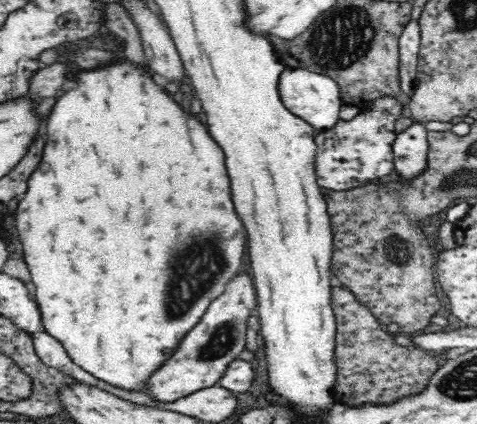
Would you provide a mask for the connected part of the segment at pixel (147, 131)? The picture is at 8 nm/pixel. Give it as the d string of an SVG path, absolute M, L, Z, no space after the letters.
M124 59L116 65L82 73L82 85L62 95L50 117L48 117L48 143L44 147L42 161L38 169L28 179L28 191L20 197L16 211L16 235L22 245L22 259L26 261L32 283L36 285L36 301L42 313L42 325L48 335L56 337L68 351L68 357L84 371L94 375L98 381L104 381L116 389L124 391L144 391L150 383L150 375L164 365L182 337L194 329L208 305L224 293L234 275L240 275L244 245L248 241L248 231L240 223L230 193L230 179L226 173L226 153L214 141L206 125L200 125L188 113L182 111L174 99L170 99L152 79L144 67L134 67Z

